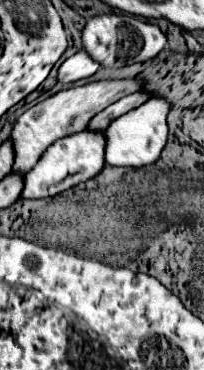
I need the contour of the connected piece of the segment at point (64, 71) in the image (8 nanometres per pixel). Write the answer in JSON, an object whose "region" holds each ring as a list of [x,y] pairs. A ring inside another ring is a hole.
{"region":[[[79,50],[75,56],[67,58],[67,60],[59,66],[59,82],[71,84],[71,82],[89,78],[89,76],[93,76],[99,68],[101,68],[99,62],[95,62],[87,52]]]}

